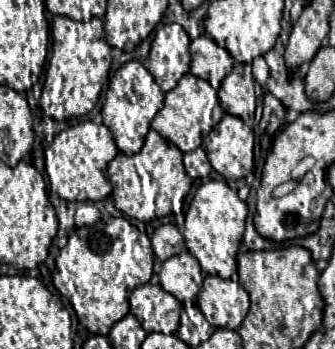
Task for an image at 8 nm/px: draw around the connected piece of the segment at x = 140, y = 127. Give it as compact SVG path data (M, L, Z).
M140 61L124 63L111 78L108 95L102 107L102 119L124 155L136 155L142 149L144 137L150 131L150 123L154 115L162 109L162 101L164 101L162 89Z

